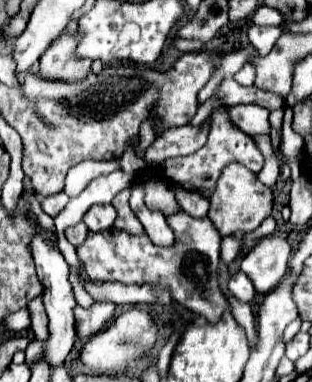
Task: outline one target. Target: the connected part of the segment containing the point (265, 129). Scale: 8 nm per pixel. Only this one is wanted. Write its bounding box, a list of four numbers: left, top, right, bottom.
[228,104,270,136]

